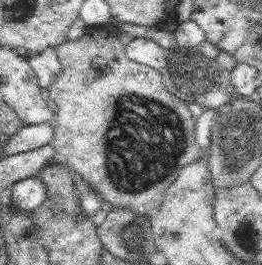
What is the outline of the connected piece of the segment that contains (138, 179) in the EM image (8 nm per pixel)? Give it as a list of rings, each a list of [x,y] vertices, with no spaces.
[[[88,27],[86,33],[82,37],[78,37],[76,41],[64,41],[58,49],[56,49],[56,55],[60,59],[60,65],[62,65],[62,71],[60,75],[54,79],[54,83],[50,83],[48,91],[50,91],[50,105],[54,107],[54,149],[56,149],[56,155],[62,155],[64,161],[68,163],[68,167],[72,169],[72,173],[78,173],[82,177],[82,181],[86,181],[102,201],[108,201],[114,209],[120,209],[120,207],[126,207],[130,209],[132,213],[136,215],[146,215],[148,221],[152,217],[156,217],[156,211],[164,199],[164,193],[168,191],[168,187],[178,179],[178,173],[182,171],[180,167],[186,167],[190,163],[196,163],[200,157],[206,157],[206,149],[200,149],[200,145],[196,145],[194,141],[194,123],[196,119],[190,115],[188,111],[188,103],[182,101],[180,97],[176,97],[174,93],[168,91],[168,87],[164,85],[164,79],[160,75],[160,71],[144,65],[144,63],[136,63],[132,59],[126,57],[126,45],[120,43],[120,35],[114,35],[114,33],[108,33],[106,29],[100,29],[100,27]]]

